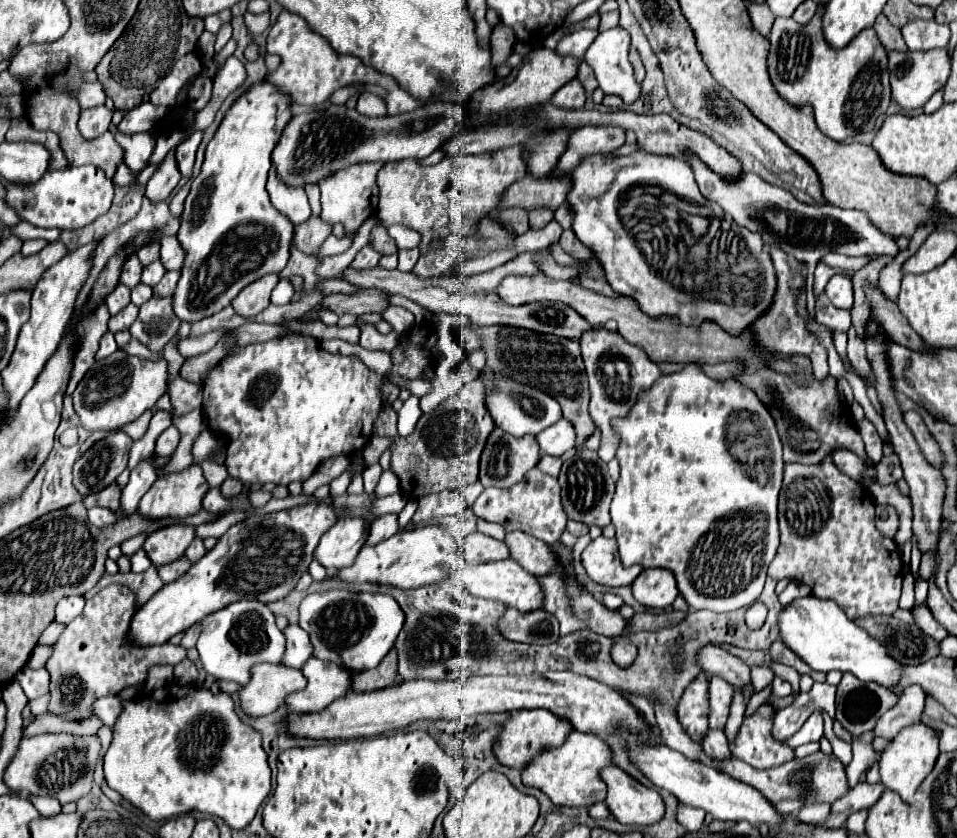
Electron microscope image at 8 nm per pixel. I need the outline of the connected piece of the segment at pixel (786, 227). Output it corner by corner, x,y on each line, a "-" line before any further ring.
695,155
685,157
697,175
697,183
701,195
709,201
717,203
733,221
741,227
759,233
765,245
779,245
785,253
793,255
797,261
807,263
807,310
811,317
815,316
815,296
813,293
814,271
819,259
827,253
843,253
849,257
865,257
865,255
889,255
895,257
899,247
891,235
881,233
877,227
861,211
839,209
833,205
805,205
797,201
787,189
771,185
763,181
755,173
745,173
741,179
729,183
721,179
717,173
711,173

